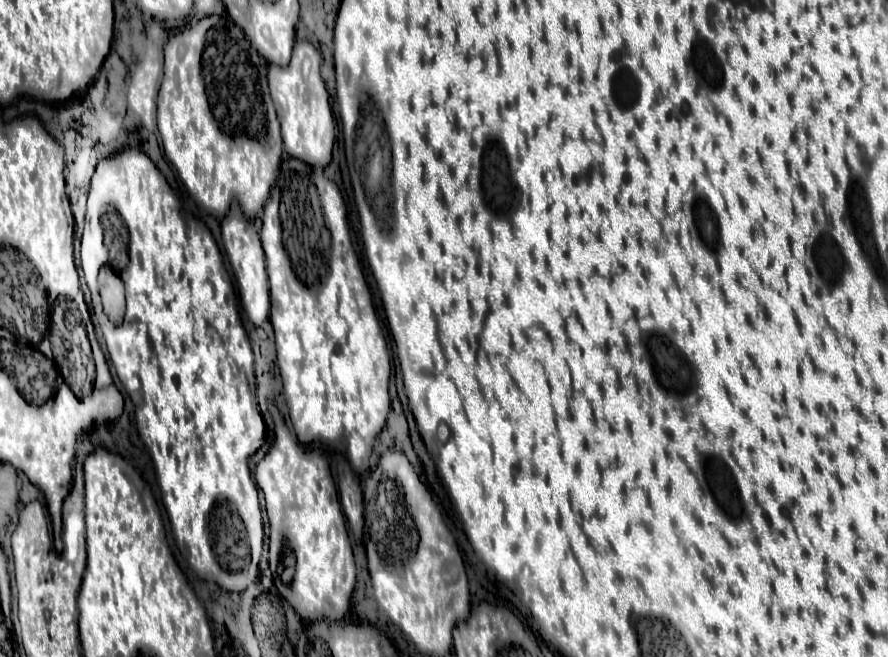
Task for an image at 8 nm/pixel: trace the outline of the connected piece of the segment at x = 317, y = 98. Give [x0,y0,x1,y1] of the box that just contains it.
[269,41,335,167]

